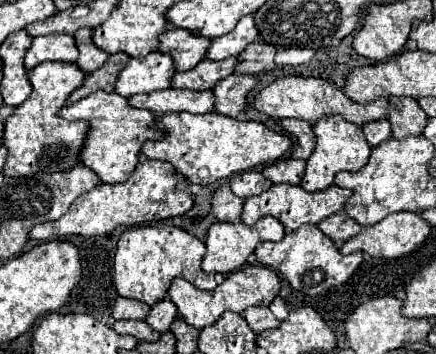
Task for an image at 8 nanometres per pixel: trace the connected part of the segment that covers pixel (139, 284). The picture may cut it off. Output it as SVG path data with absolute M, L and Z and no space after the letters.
M137 226L125 230L119 238L115 254L117 294L153 306L167 296L173 278L189 280L193 286L201 290L215 290L217 288L215 274L207 274L201 270L203 256L205 244L177 226Z

